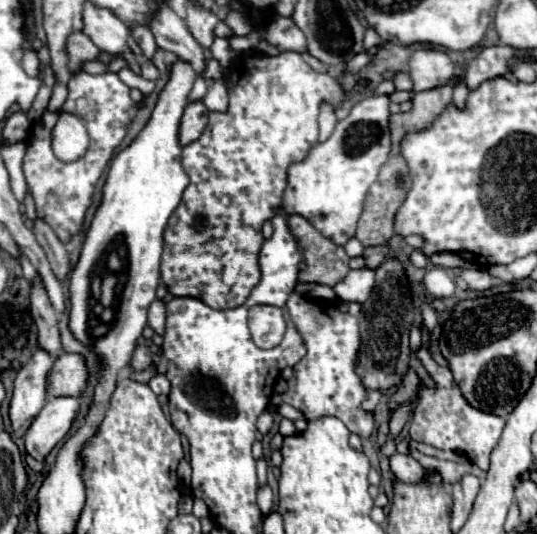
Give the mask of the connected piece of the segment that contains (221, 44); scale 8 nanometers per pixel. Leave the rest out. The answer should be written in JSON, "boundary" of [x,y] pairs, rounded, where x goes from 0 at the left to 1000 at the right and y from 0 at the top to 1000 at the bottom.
{"boundary":[[[400,69],[397,84],[393,84],[393,99],[397,99],[397,107],[400,107],[415,125],[426,125],[426,118],[430,118],[430,88],[426,88],[423,73]]]}

